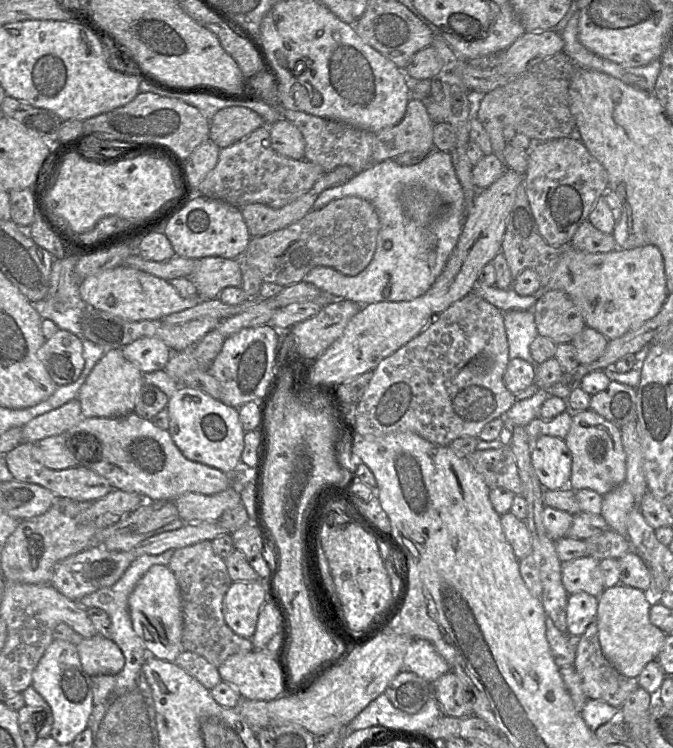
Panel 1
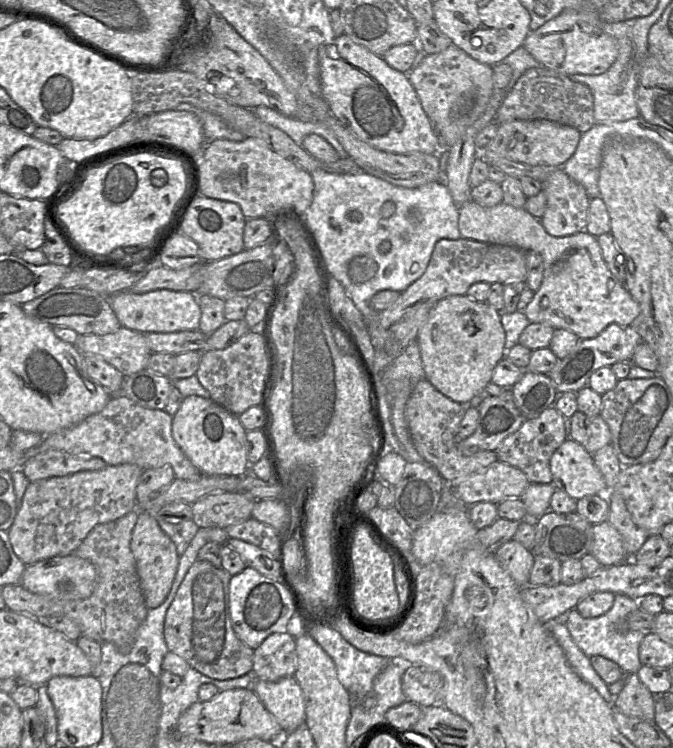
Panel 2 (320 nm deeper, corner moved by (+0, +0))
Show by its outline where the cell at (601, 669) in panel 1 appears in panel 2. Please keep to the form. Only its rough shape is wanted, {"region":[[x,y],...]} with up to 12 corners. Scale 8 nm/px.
{"region":[[625,674],[613,706],[654,721],[653,695],[636,674]]}

